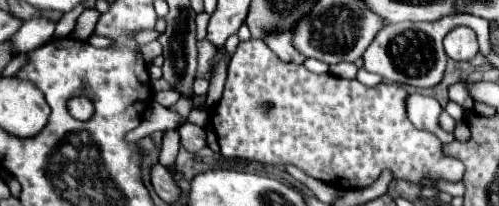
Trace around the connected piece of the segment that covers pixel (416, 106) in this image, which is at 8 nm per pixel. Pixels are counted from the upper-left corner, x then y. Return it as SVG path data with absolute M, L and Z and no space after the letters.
M411 93L409 99L405 99L405 111L407 111L407 115L409 115L409 121L411 121L417 129L435 133L443 143L451 143L451 141L455 139L453 133L445 133L445 131L439 129L439 125L437 125L439 113L443 111L437 99L427 97L427 95L421 95L421 93Z

